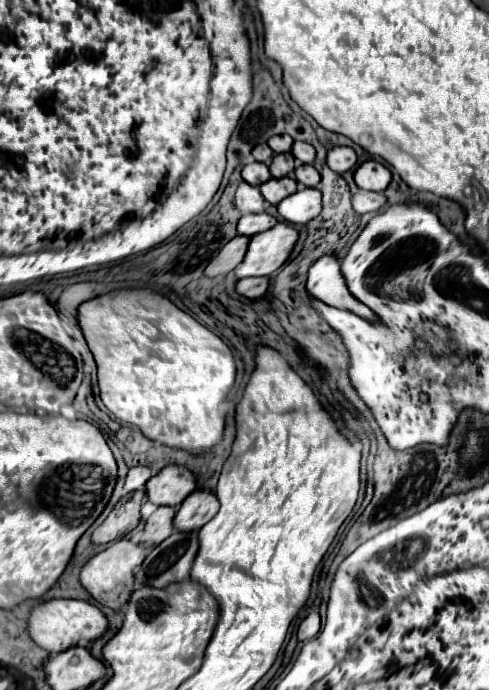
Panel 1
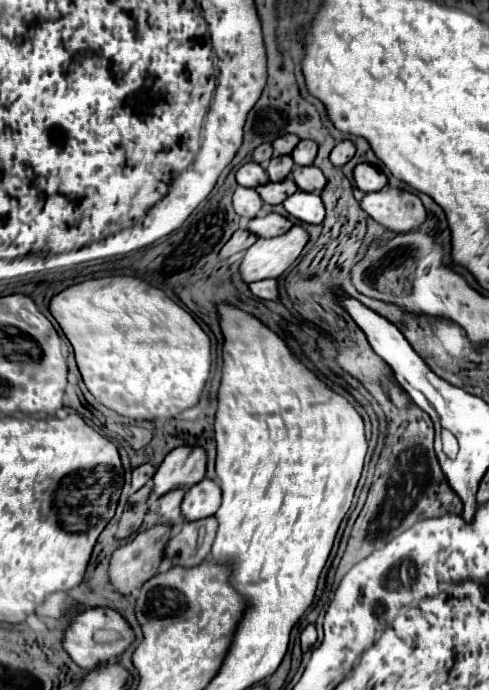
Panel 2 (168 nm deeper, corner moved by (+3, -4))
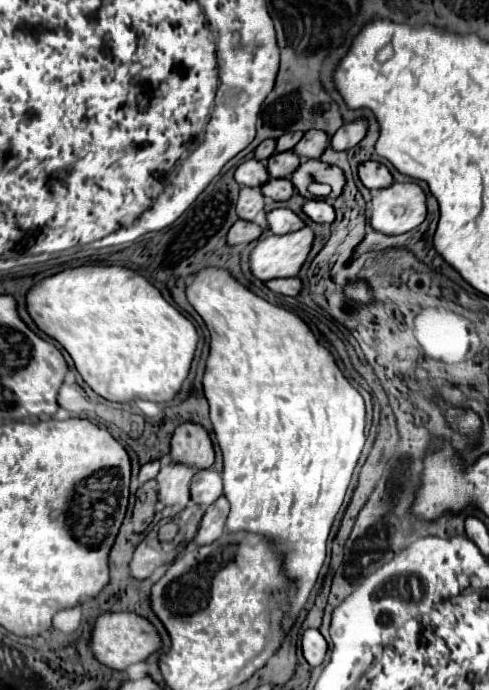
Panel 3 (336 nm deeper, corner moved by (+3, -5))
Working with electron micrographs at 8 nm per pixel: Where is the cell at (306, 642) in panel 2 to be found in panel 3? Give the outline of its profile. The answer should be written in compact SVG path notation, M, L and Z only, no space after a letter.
M306 629L304 637L302 637L302 651L304 651L304 657L310 663L310 667L318 667L326 657L328 643L318 629Z

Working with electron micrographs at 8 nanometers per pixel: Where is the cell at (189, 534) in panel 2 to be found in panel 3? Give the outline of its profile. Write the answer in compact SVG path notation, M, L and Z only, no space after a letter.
M220 495L210 507L206 507L206 513L202 517L200 529L196 533L198 545L212 543L214 539L218 539L224 533L228 511L230 511L230 505L228 505L228 499L224 495Z

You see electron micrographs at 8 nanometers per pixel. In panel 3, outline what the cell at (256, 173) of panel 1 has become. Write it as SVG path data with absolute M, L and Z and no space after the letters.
M250 159L250 161L244 161L238 169L236 169L236 181L240 185L246 185L246 187L260 187L264 185L266 181L270 179L268 175L268 169L262 161L256 161L256 159Z

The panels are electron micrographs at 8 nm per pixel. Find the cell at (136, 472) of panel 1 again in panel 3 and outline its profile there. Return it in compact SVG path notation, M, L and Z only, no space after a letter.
M150 461L150 463L146 463L146 465L142 465L142 469L140 469L140 483L146 483L146 481L150 481L150 479L154 479L156 475L158 475L158 471L160 471L160 461Z

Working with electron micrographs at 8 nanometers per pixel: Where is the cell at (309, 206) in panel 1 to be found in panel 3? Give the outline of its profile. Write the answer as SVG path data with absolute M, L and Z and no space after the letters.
M310 199L304 203L304 213L316 221L316 223L332 223L334 221L334 209L330 203L322 201L322 199Z

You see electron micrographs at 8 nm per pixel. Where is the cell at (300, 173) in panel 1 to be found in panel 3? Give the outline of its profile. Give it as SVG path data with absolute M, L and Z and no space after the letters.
M308 159L298 167L298 171L294 171L292 183L306 199L314 199L314 195L308 191L310 183L328 183L332 187L332 197L338 197L346 185L346 177L340 167L328 165L320 159Z

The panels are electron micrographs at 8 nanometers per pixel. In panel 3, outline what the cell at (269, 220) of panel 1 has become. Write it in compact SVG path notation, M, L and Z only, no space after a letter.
M274 209L266 215L268 227L272 233L282 235L282 233L292 233L304 227L304 221L290 209Z

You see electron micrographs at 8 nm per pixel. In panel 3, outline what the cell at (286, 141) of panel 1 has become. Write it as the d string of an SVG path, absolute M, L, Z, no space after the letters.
M296 131L296 133L284 133L280 139L278 139L278 147L276 151L288 151L288 149L294 149L296 143L302 139L302 131Z

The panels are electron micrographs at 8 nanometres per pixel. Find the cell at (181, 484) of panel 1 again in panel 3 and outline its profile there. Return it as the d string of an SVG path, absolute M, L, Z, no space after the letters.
M192 421L176 427L172 437L172 461L192 465L196 469L208 469L214 463L214 449L208 431Z

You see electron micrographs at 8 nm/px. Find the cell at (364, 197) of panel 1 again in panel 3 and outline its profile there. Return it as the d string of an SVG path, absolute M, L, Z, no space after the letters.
M394 183L392 187L374 191L370 223L376 231L386 235L400 235L418 227L426 217L426 195L418 183Z

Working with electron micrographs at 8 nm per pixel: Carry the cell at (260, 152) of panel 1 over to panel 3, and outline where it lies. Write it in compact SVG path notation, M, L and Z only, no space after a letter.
M266 139L266 141L262 141L262 143L256 147L254 157L256 157L256 159L260 159L260 161L266 161L274 151L276 151L276 141Z

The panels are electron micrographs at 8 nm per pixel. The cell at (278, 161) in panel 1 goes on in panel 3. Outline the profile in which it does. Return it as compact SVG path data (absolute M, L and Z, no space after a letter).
M294 151L274 153L268 159L268 173L270 177L290 177L300 165L300 157L294 155Z

